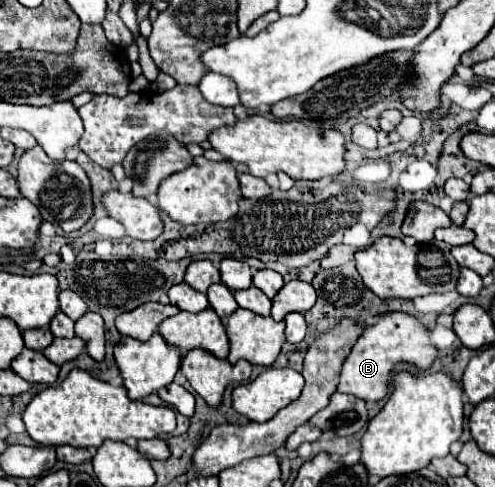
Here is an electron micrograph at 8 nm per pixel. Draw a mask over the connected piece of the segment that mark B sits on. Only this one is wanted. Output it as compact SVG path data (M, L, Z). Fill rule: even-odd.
M387 313L375 325L369 325L363 331L361 339L357 339L341 371L339 391L355 395L363 401L379 401L389 391L395 365L407 363L417 367L419 371L427 371L433 365L435 357L437 347L431 343L427 327L417 317L405 313Z

